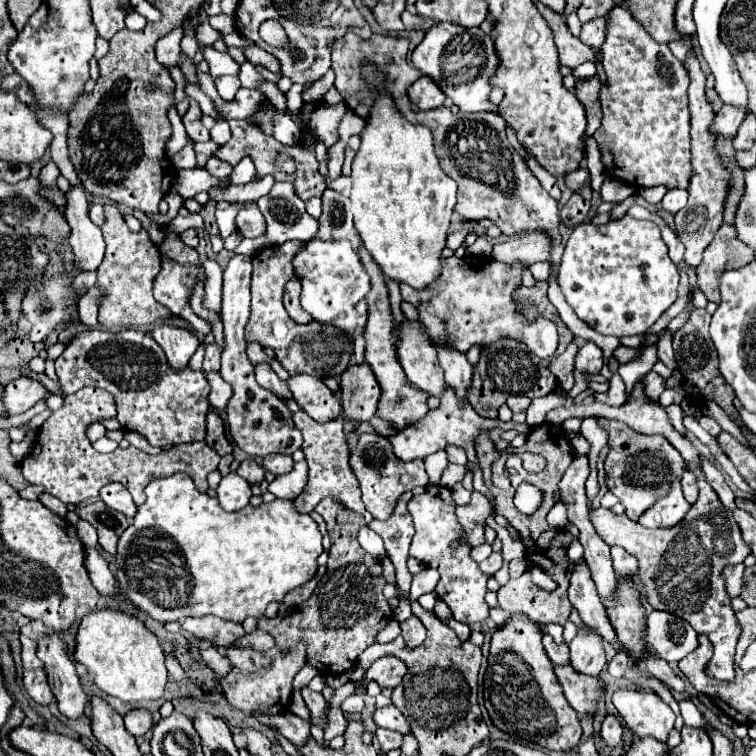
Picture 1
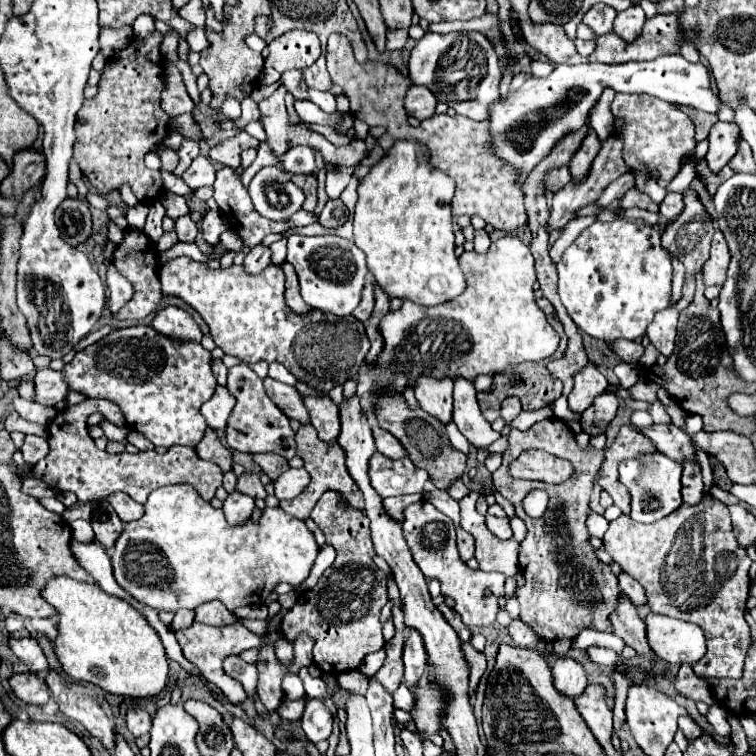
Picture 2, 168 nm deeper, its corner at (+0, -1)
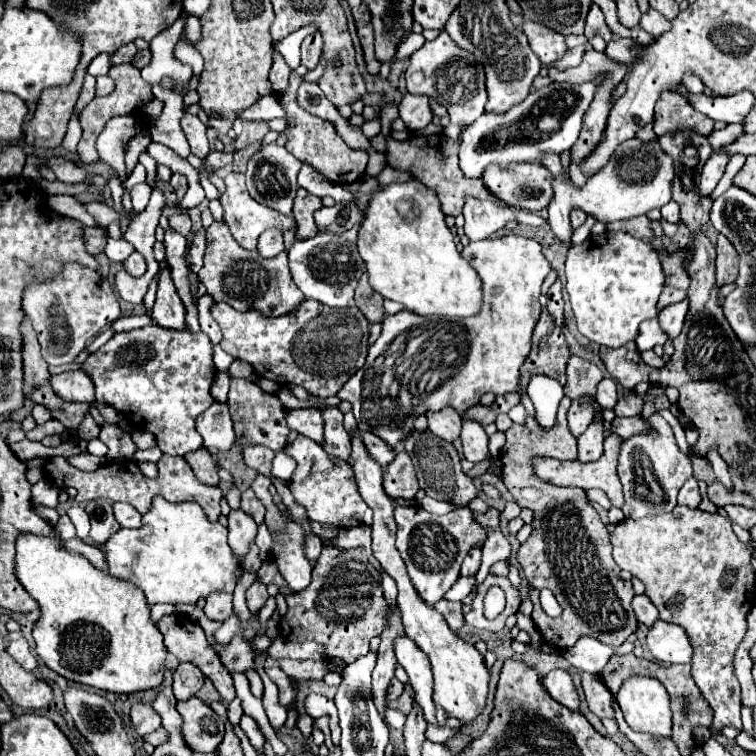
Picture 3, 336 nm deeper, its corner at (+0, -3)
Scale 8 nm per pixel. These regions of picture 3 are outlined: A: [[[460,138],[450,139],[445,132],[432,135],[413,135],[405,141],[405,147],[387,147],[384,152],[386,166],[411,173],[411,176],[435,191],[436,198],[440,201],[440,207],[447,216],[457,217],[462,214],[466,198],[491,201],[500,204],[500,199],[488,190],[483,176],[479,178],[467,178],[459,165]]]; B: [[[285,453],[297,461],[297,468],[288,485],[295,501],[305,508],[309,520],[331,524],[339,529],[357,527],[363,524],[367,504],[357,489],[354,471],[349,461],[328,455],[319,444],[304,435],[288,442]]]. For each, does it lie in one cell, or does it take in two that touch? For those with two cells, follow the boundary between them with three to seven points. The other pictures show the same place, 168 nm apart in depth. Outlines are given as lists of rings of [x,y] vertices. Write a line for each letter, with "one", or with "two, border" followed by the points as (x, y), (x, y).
A: one
B: one

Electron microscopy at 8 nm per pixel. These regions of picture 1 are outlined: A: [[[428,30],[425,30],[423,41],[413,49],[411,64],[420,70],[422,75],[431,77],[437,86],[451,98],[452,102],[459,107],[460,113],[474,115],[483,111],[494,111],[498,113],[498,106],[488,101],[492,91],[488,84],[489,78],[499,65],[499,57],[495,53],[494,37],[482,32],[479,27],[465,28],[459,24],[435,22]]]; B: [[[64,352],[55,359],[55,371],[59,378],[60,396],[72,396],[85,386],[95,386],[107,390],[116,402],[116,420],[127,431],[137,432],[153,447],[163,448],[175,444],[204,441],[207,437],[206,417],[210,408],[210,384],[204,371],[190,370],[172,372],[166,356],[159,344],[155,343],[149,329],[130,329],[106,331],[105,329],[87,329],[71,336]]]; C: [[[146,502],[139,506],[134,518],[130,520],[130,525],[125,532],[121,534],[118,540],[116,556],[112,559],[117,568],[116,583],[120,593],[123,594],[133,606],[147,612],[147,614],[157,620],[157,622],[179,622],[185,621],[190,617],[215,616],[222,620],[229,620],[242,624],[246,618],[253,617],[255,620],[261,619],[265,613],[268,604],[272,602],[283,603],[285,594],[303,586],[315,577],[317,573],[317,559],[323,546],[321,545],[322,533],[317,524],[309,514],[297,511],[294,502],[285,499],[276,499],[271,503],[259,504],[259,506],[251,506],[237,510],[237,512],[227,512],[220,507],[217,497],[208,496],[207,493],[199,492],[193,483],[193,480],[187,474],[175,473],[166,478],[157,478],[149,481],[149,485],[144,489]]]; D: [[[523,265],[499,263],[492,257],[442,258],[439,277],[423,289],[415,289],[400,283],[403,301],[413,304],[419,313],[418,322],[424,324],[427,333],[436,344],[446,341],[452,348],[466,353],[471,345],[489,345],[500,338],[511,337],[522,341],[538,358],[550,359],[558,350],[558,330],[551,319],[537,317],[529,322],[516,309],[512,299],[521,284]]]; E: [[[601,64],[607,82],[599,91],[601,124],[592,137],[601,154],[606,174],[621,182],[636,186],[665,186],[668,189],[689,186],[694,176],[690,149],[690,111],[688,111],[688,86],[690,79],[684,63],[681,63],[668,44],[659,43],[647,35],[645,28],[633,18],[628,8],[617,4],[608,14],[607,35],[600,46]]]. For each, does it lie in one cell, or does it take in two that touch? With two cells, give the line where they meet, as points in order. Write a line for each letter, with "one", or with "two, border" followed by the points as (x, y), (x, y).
A: one
B: one
C: one
D: one
E: one

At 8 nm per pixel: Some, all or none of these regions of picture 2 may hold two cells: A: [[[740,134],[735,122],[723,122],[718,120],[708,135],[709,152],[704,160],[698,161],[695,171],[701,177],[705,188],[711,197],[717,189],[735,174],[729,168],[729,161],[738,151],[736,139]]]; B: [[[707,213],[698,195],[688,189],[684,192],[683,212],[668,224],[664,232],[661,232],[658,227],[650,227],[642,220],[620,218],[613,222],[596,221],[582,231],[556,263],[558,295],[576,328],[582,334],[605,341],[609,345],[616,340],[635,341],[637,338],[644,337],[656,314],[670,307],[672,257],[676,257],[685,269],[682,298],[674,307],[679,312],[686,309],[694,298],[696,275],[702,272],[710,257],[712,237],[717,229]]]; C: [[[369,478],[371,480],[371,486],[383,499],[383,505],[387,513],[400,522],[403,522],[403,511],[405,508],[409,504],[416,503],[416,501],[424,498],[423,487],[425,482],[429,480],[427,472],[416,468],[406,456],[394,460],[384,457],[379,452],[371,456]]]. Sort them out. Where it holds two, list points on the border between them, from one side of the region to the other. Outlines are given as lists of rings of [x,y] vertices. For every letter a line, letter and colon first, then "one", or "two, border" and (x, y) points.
A: two, border (705, 160), (706, 165), (713, 172), (717, 173), (725, 165), (727, 166)
B: two, border (661, 232), (662, 246), (672, 256)
C: two, border (422, 494), (405, 493), (387, 496), (383, 499)

